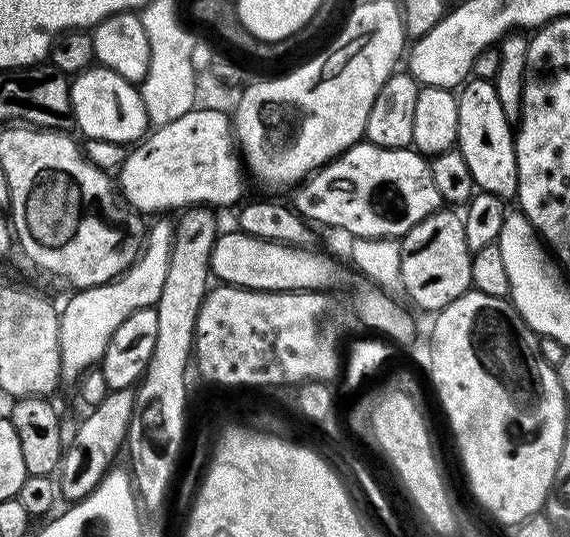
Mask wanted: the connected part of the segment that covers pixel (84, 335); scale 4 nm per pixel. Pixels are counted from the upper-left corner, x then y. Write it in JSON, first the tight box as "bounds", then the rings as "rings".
{"bounds":[60,270,164,379],"rings":[[[141,270],[125,286],[125,294],[117,287],[117,284],[106,284],[94,289],[91,296],[77,296],[66,304],[65,310],[60,311],[61,319],[61,376],[62,379],[80,379],[90,368],[96,367],[105,354],[105,349],[109,343],[109,337],[119,328],[121,319],[125,317],[127,311],[132,312],[146,305],[145,297],[149,290],[156,291],[164,284],[164,273],[148,274]]]}

